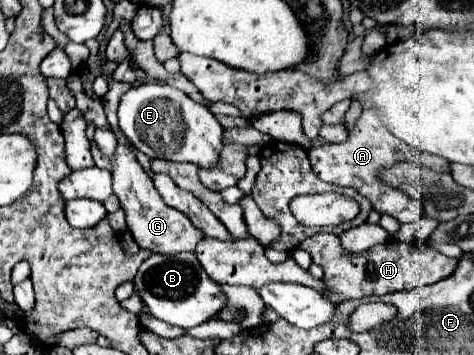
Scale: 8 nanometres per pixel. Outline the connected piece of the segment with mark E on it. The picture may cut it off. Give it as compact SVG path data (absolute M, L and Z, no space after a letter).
M143 83L123 93L119 105L119 127L125 137L151 159L193 163L197 167L211 169L217 165L219 153L223 149L223 127L215 115L205 105L195 103L183 91L165 83Z

